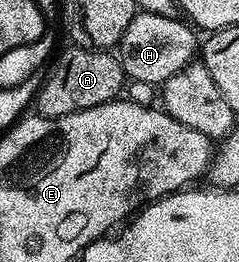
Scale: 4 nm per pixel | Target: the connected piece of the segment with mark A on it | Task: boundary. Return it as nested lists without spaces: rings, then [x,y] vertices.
[[[89,46],[81,47],[66,48],[53,57],[49,65],[50,73],[44,78],[41,77],[32,101],[33,111],[37,115],[47,116],[49,120],[60,118],[64,114],[107,104],[108,101],[117,100],[123,95],[122,83],[127,83],[128,77],[117,55]]]

